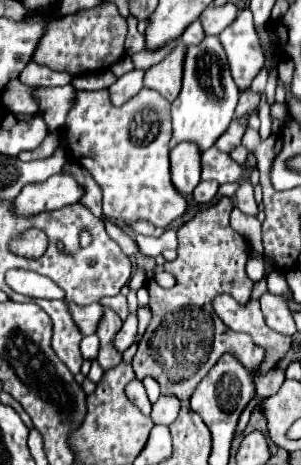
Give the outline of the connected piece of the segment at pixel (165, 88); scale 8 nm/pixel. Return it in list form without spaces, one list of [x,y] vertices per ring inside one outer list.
[[[181,41],[175,45],[175,49],[157,65],[147,69],[145,73],[145,87],[157,89],[167,101],[173,101],[181,91],[181,79],[183,79],[183,61],[185,61],[185,45]]]

